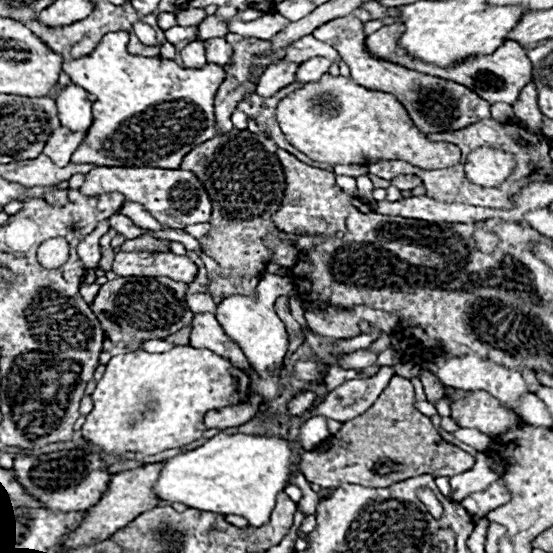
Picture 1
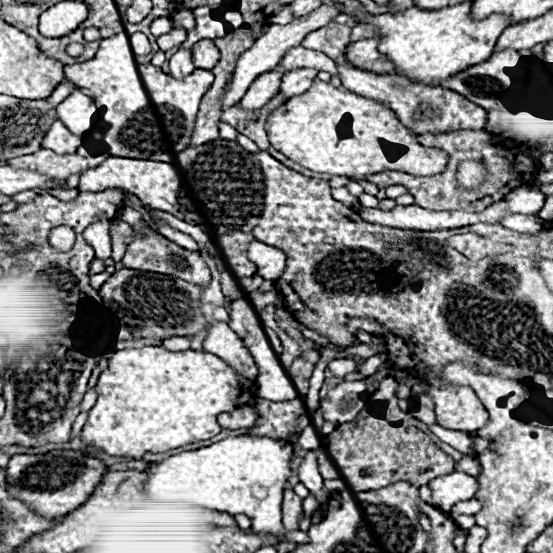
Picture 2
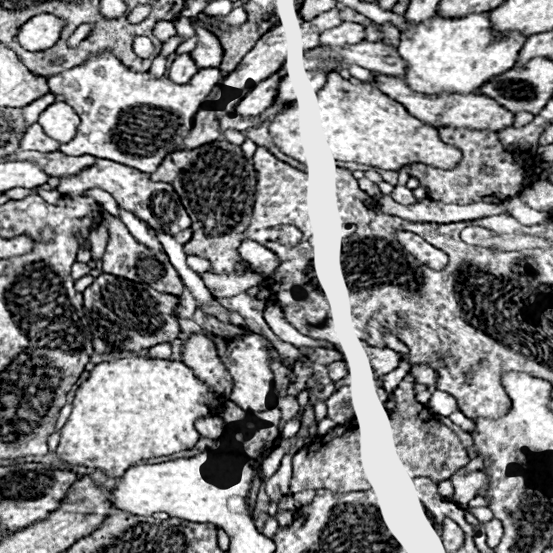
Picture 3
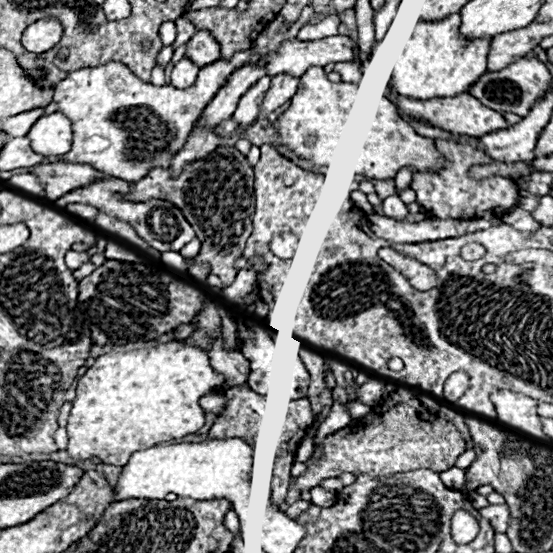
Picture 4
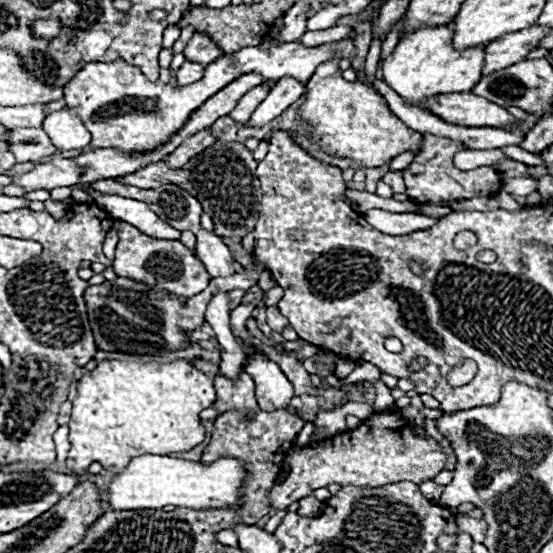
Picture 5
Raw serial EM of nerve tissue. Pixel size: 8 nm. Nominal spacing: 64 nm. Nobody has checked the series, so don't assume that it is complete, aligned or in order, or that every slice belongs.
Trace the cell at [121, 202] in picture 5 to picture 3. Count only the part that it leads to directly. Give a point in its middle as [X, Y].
[144, 235]

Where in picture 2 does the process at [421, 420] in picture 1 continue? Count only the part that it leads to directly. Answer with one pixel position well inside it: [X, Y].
[382, 446]

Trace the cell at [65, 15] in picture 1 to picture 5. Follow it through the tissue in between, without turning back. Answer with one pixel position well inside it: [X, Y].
[47, 29]

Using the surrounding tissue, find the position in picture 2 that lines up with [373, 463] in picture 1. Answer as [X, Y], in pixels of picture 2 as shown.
[360, 467]

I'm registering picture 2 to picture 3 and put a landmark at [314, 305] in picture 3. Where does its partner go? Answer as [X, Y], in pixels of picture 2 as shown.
[315, 306]

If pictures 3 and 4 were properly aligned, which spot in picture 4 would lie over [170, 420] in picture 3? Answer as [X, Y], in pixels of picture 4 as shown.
[180, 403]

